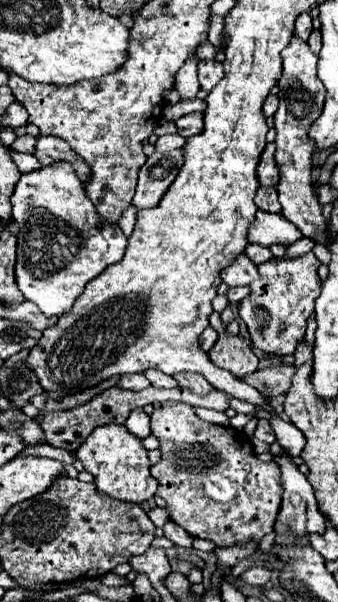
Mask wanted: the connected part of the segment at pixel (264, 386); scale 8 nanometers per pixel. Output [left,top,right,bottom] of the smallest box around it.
[242,366,294,398]

